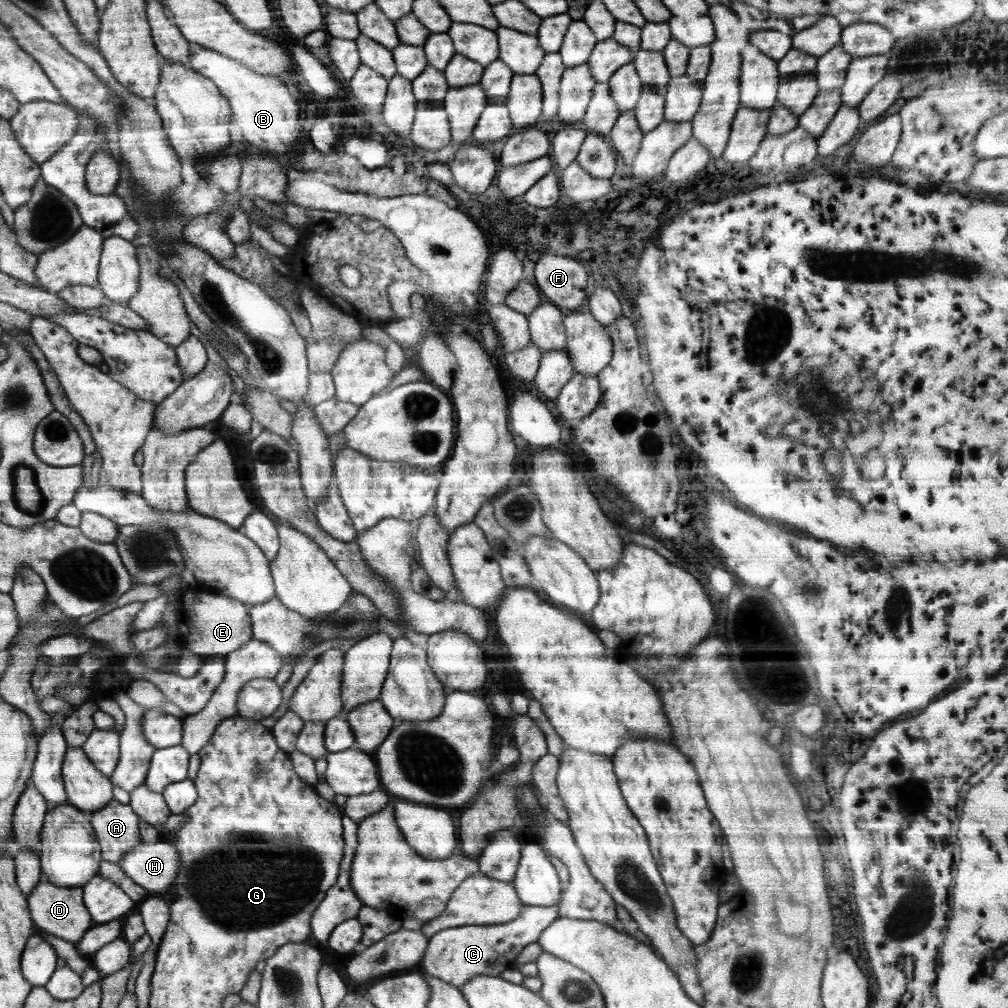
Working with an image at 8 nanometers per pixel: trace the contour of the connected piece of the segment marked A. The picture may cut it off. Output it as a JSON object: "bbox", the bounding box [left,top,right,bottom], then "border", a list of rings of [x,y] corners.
{"bbox":[92,799,140,865],"border":[[[113,799],[108,805],[93,811],[92,828],[101,847],[101,861],[119,865],[130,850],[140,845],[138,816],[128,804]]]}

